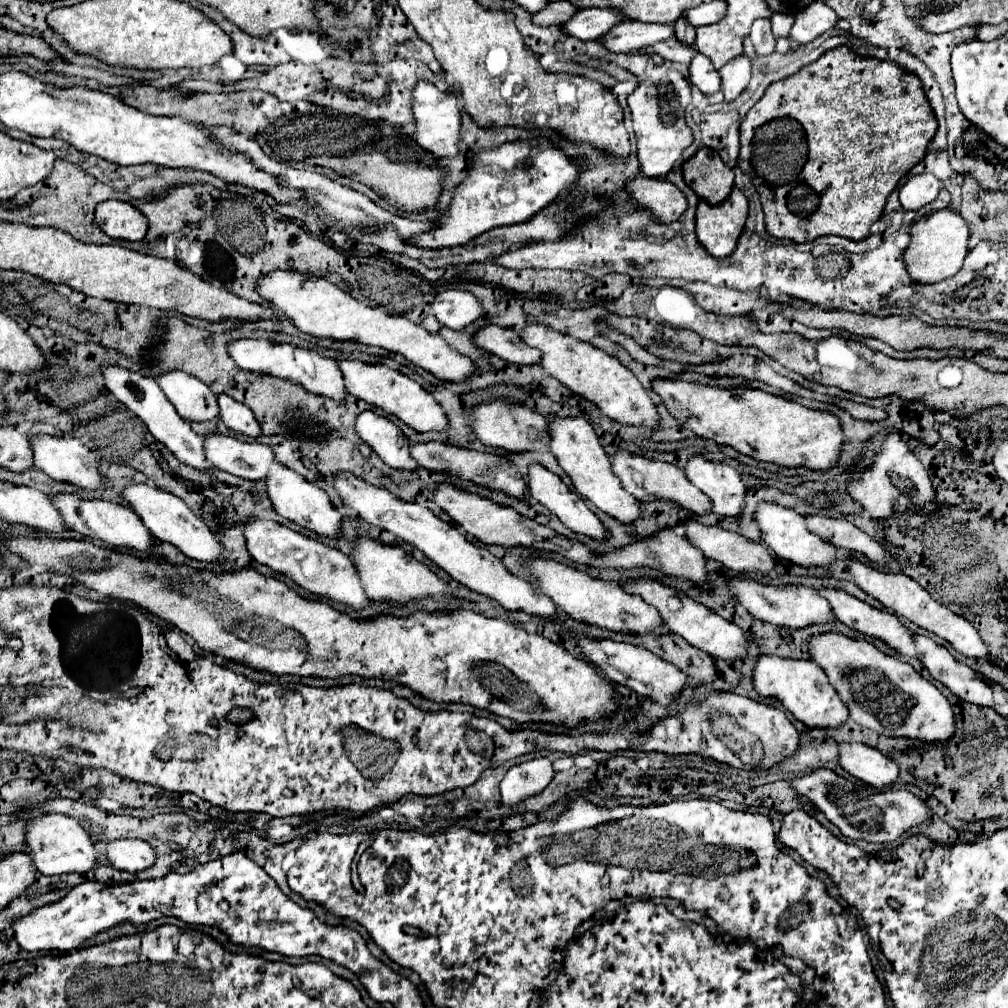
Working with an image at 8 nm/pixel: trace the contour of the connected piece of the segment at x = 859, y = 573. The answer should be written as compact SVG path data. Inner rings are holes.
M850 560L846 568L852 572L856 584L858 584L864 592L868 592L870 596L874 596L878 602L882 602L884 608L892 610L896 616L902 616L902 618L914 622L916 626L920 626L920 628L924 628L924 630L928 630L928 632L934 632L936 636L940 636L940 638L944 638L946 642L950 642L954 650L958 650L960 654L964 654L964 656L968 656L968 658L976 658L976 660L978 660L978 658L986 658L986 656L988 656L988 646L986 646L986 642L980 638L978 630L976 630L966 618L962 618L962 616L950 612L946 606L938 604L938 602L936 602L918 582L914 582L912 578L908 578L908 576L904 576L904 574L880 572L880 570L874 570L872 566L868 566L868 564L864 564L864 562L858 562L858 560Z

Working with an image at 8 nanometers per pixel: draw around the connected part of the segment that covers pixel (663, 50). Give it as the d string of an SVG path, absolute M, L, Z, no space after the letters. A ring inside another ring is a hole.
M668 38L662 42L656 42L652 46L644 46L640 50L634 50L632 54L660 54L664 60L668 62L680 62L680 64L688 64L692 60L692 56L696 54L696 48L684 48L684 44L680 44L676 38Z

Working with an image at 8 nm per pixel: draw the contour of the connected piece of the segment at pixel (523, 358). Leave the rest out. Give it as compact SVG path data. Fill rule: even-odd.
M486 326L476 334L476 344L512 364L540 364L542 352L528 346L518 332L502 326Z

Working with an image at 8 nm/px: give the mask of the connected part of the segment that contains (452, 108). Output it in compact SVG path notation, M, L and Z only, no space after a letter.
M418 80L412 92L412 116L416 124L412 140L420 148L434 154L436 158L452 158L458 154L458 142L460 142L460 96L458 94L440 92L434 84L426 80Z

